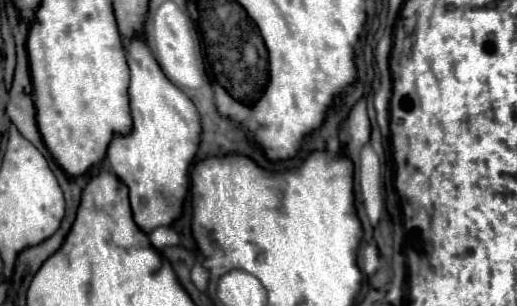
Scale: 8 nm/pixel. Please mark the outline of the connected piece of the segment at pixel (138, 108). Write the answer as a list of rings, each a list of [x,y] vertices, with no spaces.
[[[141,36],[129,38],[125,42],[125,52],[127,52],[127,64],[131,72],[127,94],[129,94],[129,110],[133,118],[133,128],[129,134],[113,136],[107,148],[107,166],[129,188],[133,220],[139,224],[139,228],[143,228],[143,232],[151,232],[159,226],[169,226],[181,214],[181,204],[183,204],[183,198],[187,194],[187,184],[189,184],[187,172],[197,154],[197,144],[201,136],[201,120],[199,120],[195,104],[179,88],[175,88],[175,84],[171,84],[167,76],[163,76],[157,60],[153,58],[151,50],[147,48]]]

